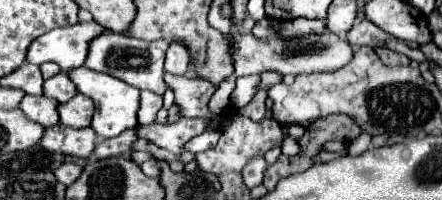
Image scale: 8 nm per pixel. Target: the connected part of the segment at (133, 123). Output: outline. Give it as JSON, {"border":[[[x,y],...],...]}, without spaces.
{"border":[[[80,66],[76,70],[70,70],[68,72],[68,78],[76,84],[78,92],[82,92],[84,96],[92,98],[94,100],[94,106],[96,106],[96,114],[92,118],[92,130],[96,132],[98,140],[104,140],[104,138],[114,138],[118,134],[122,134],[124,130],[130,130],[130,128],[136,128],[138,126],[138,120],[136,120],[136,112],[138,112],[138,100],[140,100],[140,90],[118,80],[118,78],[112,78],[104,72],[96,72],[96,70],[90,70],[86,66]]]}

